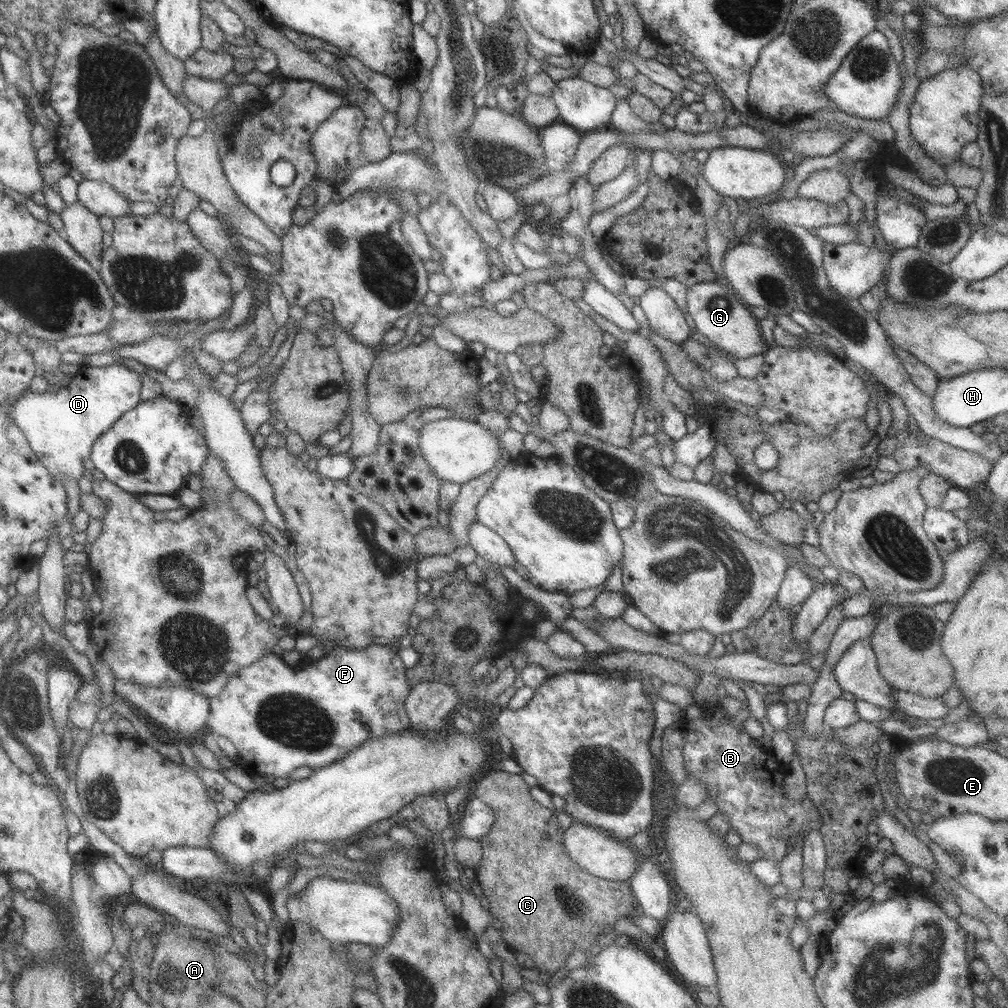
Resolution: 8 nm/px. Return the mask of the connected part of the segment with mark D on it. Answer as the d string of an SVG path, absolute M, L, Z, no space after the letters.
M112 363L99 367L82 364L81 370L70 378L69 384L58 388L55 392L47 390L41 394L35 394L27 389L15 401L15 404L9 407L8 415L25 436L29 450L37 456L37 460L51 474L51 477L57 480L75 479L77 482L83 477L82 462L89 458L91 446L99 438L99 434L111 428L111 424L115 424L124 412L131 410L146 395L146 387L146 378L140 377L137 372L123 365L117 366Z

